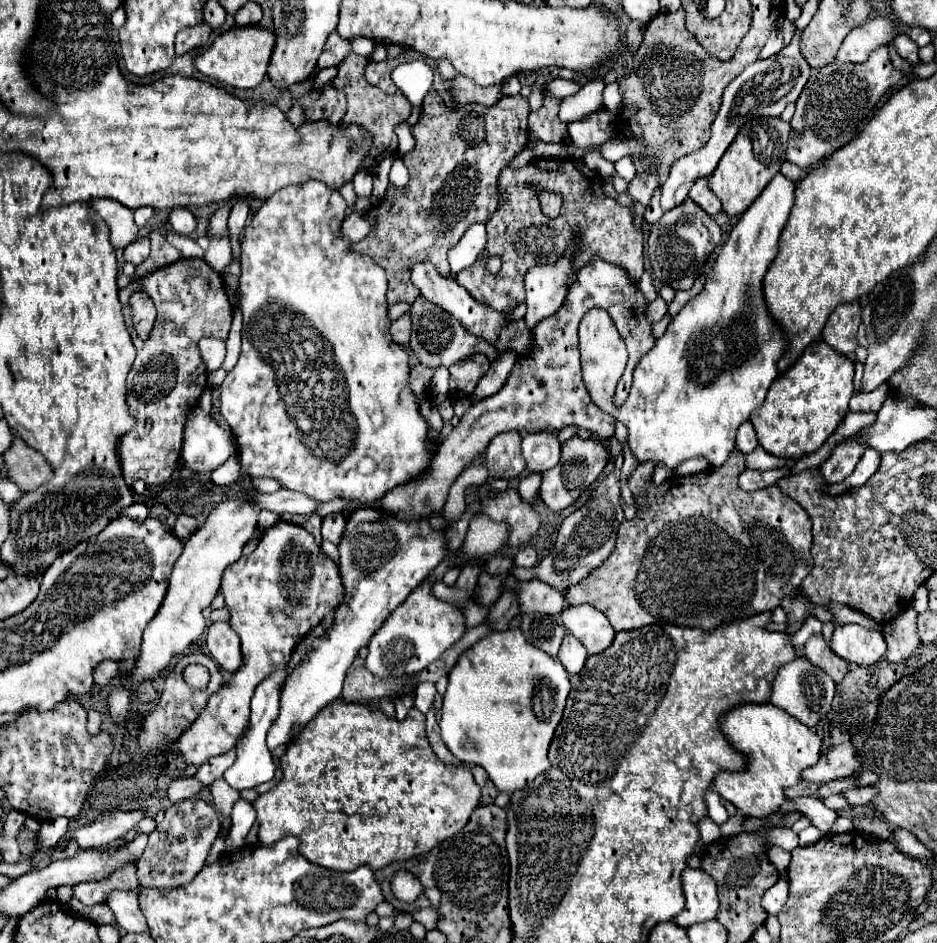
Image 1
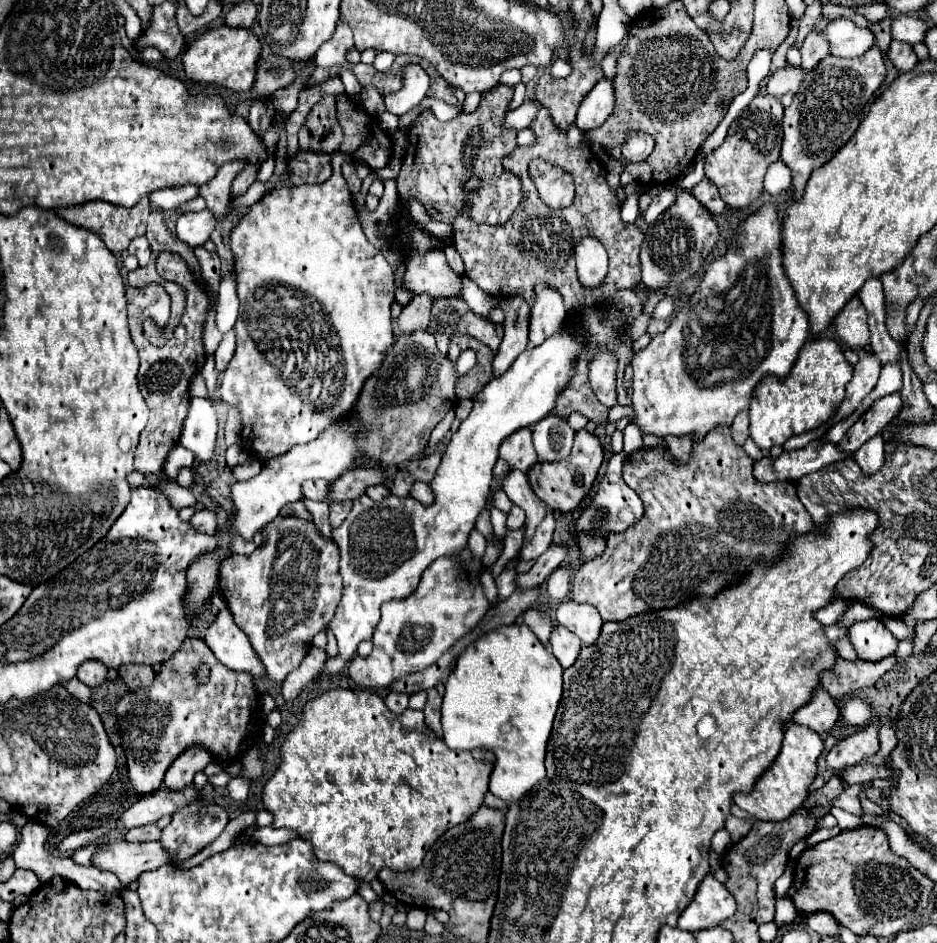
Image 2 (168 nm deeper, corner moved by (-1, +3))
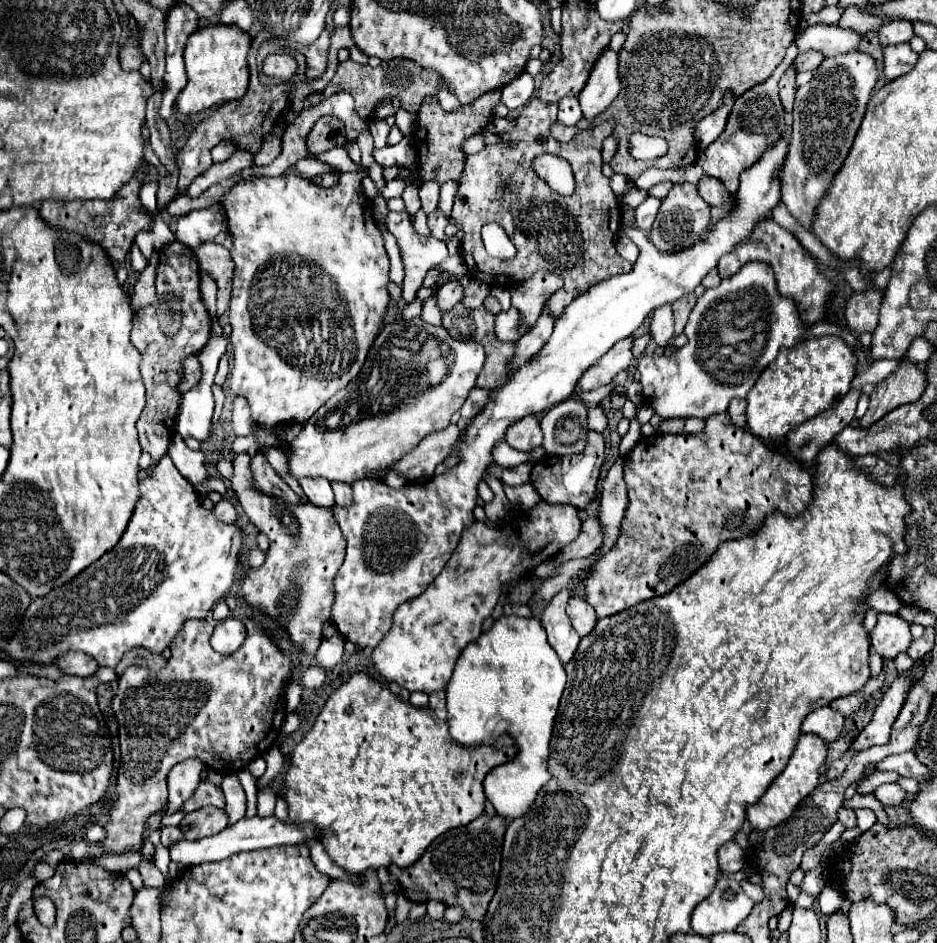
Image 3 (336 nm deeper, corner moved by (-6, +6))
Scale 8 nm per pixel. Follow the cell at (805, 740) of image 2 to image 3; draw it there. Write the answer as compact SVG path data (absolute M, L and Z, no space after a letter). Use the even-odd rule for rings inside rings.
M803 733L799 737L799 743L787 763L787 767L783 769L783 773L769 785L769 789L765 791L765 795L755 803L747 807L747 819L751 823L751 829L757 831L767 831L779 823L783 823L793 809L817 787L819 781L819 769L825 763L825 755L827 755L827 745L823 739L819 739L817 735L811 733Z

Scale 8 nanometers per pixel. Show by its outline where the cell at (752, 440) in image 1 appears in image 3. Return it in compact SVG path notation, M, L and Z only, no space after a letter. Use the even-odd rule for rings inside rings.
M733 399L733 401L729 403L727 413L729 413L731 421L733 421L737 427L745 427L745 407L747 407L745 399Z

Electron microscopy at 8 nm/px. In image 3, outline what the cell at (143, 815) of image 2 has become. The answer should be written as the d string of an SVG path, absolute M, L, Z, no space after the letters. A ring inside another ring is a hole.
M201 781L197 791L193 793L193 797L183 805L183 811L191 813L191 811L197 811L197 809L207 807L207 805L223 809L225 807L225 799L223 799L223 791L221 791L219 785L215 785L211 781Z

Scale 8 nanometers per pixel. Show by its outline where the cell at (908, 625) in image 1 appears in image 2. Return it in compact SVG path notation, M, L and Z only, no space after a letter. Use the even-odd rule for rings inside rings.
M896 654L882 658L880 662L862 662L862 660L850 662L838 658L838 662L834 662L834 670L826 670L826 674L822 674L822 686L826 686L826 692L830 692L832 698L840 698L858 688L872 686L896 662L898 662Z

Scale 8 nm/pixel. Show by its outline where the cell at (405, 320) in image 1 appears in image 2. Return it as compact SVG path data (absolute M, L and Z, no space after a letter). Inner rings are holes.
M416 294L414 300L404 306L402 314L398 316L398 328L402 334L414 332L414 330L426 330L430 322L430 308L432 308L434 298L428 294Z

